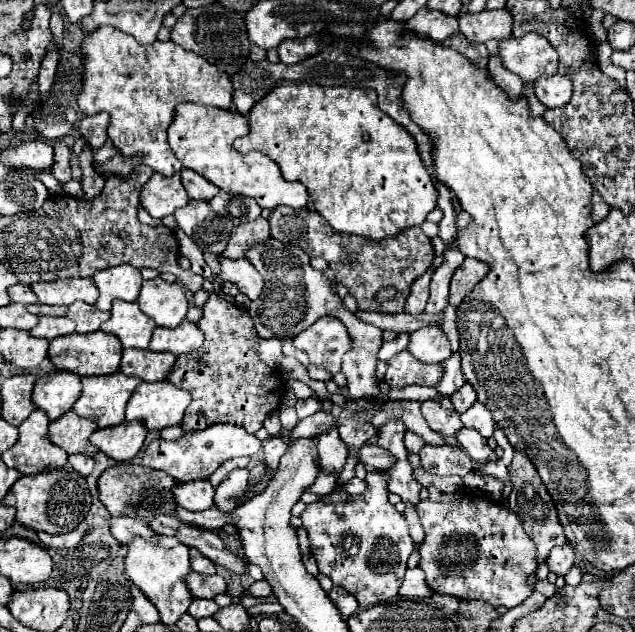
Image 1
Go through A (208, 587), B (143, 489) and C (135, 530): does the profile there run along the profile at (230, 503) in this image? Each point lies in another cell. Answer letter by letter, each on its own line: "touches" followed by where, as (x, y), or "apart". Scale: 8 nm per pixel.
A: apart
B: apart
C: apart

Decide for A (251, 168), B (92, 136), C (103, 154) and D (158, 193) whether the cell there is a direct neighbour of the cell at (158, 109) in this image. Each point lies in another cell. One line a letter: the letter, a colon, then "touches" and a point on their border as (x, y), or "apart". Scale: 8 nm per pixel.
A: touches (173, 118)
B: touches (102, 112)
C: touches (113, 143)
D: touches (164, 175)

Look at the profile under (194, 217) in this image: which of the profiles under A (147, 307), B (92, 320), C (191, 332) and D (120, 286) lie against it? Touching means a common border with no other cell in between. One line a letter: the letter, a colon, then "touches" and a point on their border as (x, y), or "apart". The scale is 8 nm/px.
A: apart
B: apart
C: apart
D: apart

